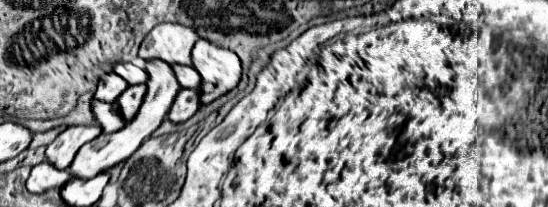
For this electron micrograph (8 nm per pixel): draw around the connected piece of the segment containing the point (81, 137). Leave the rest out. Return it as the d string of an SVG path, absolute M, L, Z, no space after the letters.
M96 124L94 126L68 126L62 134L58 134L58 138L50 146L46 146L46 160L58 166L60 170L68 170L80 146L84 146L86 142L92 142L100 134L102 130Z

